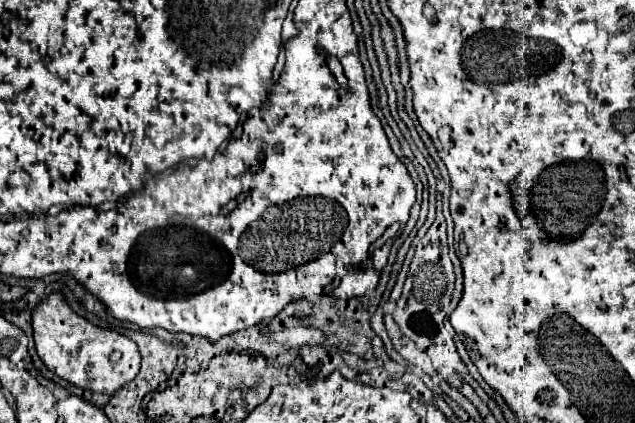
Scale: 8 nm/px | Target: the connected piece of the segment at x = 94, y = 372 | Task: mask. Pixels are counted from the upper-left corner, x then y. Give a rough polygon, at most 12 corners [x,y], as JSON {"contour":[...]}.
{"contour":[[62,294],[34,308],[36,352],[112,396],[140,370],[134,340],[96,328]]}

